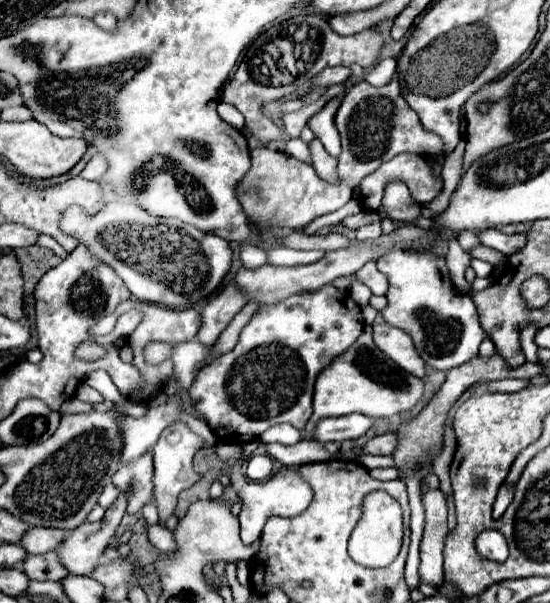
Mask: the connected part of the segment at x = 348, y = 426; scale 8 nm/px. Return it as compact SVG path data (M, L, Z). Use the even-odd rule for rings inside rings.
M352 413L346 417L326 417L316 423L314 439L320 443L326 441L346 441L346 439L358 439L364 435L372 425L372 419L360 413Z

